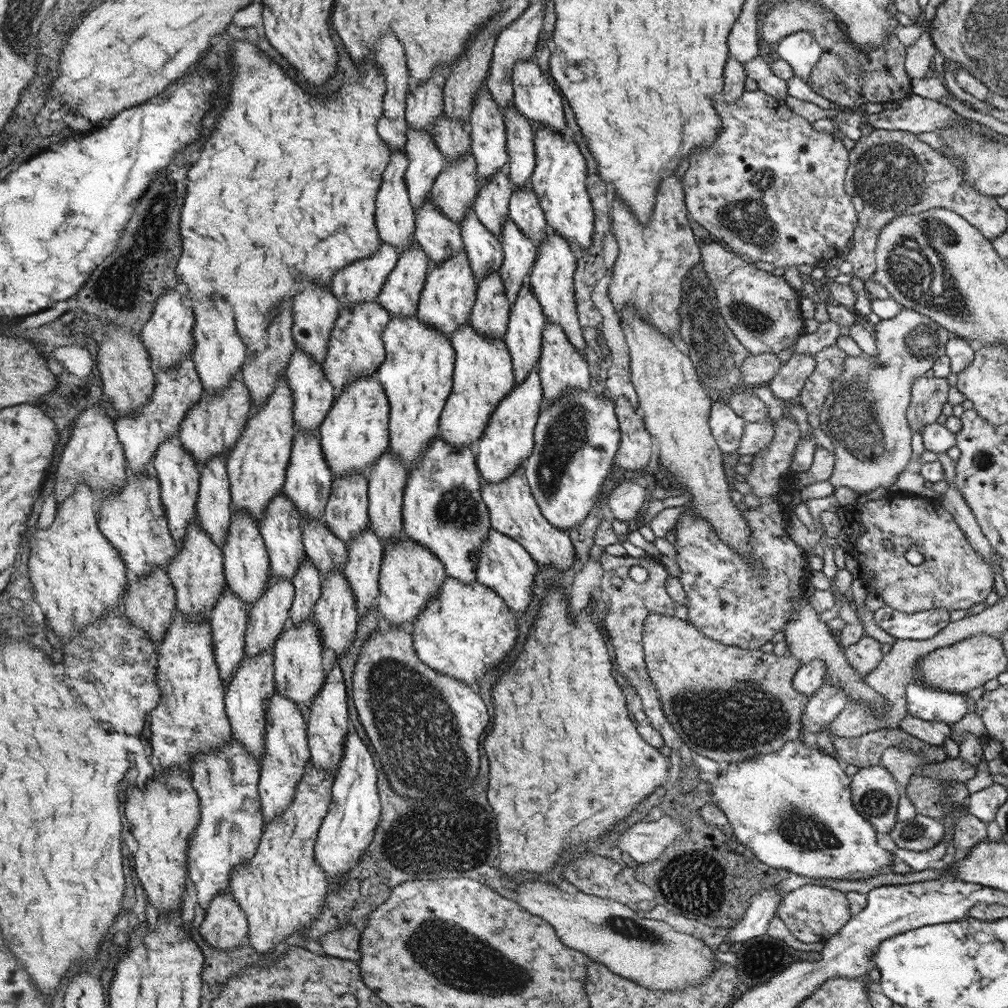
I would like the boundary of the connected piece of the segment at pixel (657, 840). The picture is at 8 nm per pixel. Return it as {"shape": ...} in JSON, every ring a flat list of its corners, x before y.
{"shape":[[663,814,659,820,637,822,629,828,625,828,625,832,619,834,617,848,621,852,627,852,637,864,653,862,685,830,687,830,687,826,683,826,683,822,671,820,669,816]]}

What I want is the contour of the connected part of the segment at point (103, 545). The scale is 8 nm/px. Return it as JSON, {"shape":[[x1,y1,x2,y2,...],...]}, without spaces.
{"shape":[[83,482,75,494,63,504,57,504,57,514,47,530,35,528,29,538,29,582,37,606,47,620,47,626,61,640,71,640,77,630,101,624,101,614,115,608,125,592,123,560,111,542,101,534,99,520,93,512,95,494]]}

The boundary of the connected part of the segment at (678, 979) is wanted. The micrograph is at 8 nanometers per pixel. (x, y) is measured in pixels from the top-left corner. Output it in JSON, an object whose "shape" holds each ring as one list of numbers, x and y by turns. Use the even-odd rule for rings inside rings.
{"shape":[[541,880,521,882,513,894,517,896,515,902,523,910,551,924,567,948,583,952,595,962,601,962,613,974,629,978,649,990,683,990,687,984,707,980,715,970,717,960,711,954,711,946,707,946,703,940,689,934,679,934,667,922,639,916,629,906,619,902,583,892,571,896]]}

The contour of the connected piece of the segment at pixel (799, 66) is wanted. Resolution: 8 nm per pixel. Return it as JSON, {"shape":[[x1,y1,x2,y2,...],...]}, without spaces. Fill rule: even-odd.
{"shape":[[793,32,781,38,781,42,775,44,773,52,793,68,795,78,807,82,823,54,823,48,811,32]]}

